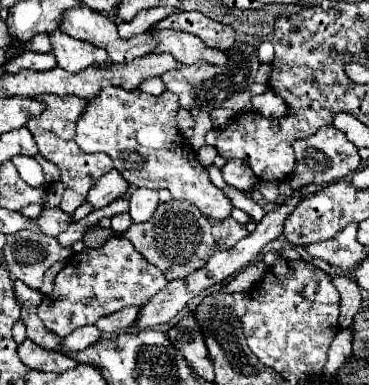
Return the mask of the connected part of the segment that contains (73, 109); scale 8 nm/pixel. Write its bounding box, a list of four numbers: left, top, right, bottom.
[26,95,112,213]

